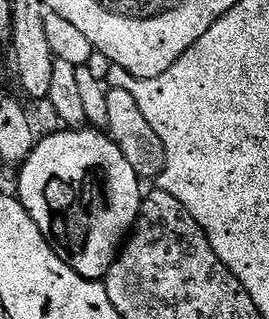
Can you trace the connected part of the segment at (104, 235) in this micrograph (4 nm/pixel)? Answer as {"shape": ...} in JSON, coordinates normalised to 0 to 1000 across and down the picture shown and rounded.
{"shape":[[[316,395],[286,408],[227,408],[197,426],[138,436],[134,464],[71,524],[74,643],[126,683],[126,708],[156,721],[178,768],[305,871],[383,881],[409,834],[446,799],[454,768],[472,755],[520,668],[524,542],[468,495],[461,464],[413,423]]]}

